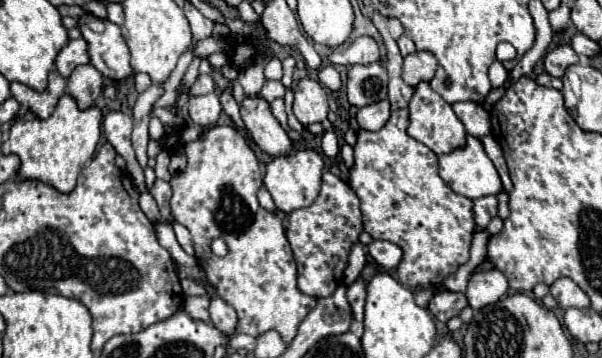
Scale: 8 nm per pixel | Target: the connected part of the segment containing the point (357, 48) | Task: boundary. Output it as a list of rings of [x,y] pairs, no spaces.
[[[359,36],[355,42],[351,42],[351,46],[345,52],[333,52],[327,58],[331,64],[343,64],[343,66],[371,64],[379,60],[379,48],[371,36]]]

